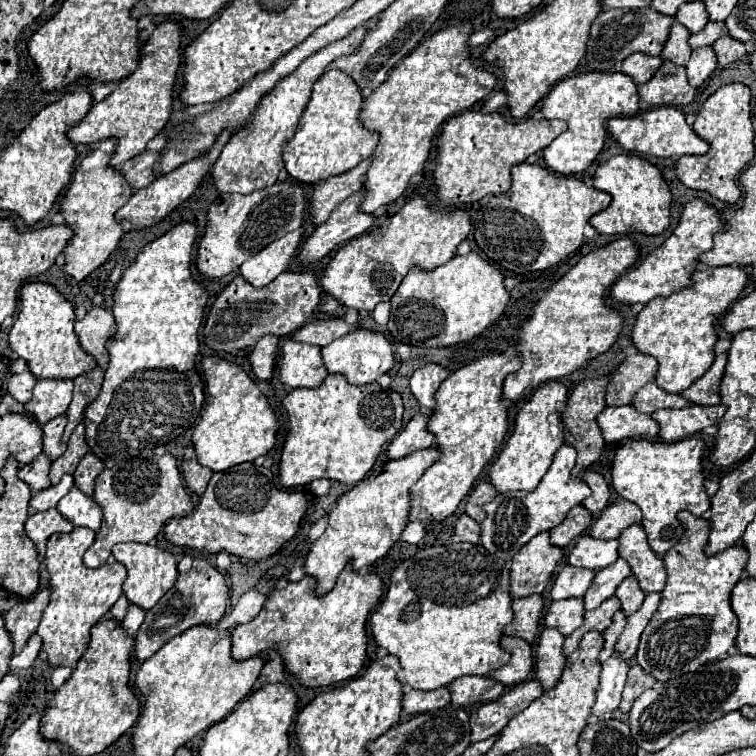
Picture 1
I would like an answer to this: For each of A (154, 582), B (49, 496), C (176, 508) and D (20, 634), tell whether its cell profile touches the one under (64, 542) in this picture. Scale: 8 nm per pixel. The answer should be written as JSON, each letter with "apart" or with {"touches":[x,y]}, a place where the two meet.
{"A":{"touches":[126,574]},"B":"apart","C":{"touches":[85,552]},"D":{"touches":[45,607]}}

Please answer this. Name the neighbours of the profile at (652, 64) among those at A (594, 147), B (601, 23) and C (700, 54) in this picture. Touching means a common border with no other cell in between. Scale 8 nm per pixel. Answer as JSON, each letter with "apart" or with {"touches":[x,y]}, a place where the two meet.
{"A":{"touches":[628,76]},"B":{"touches":[640,53]},"C":"apart"}

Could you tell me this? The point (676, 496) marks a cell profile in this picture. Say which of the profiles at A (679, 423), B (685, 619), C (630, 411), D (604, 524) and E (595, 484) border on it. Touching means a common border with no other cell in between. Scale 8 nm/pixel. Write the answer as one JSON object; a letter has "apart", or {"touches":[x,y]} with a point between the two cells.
{"A":{"touches":[676,440]},"B":{"touches":[683,525]},"C":{"touches":[639,437]},"D":{"touches":[635,504]},"E":{"touches":[611,488]}}

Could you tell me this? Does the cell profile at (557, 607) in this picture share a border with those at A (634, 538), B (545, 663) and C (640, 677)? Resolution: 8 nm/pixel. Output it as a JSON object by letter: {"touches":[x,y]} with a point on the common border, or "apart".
{"A":"apart","B":{"touches":[555,629]},"C":"apart"}

